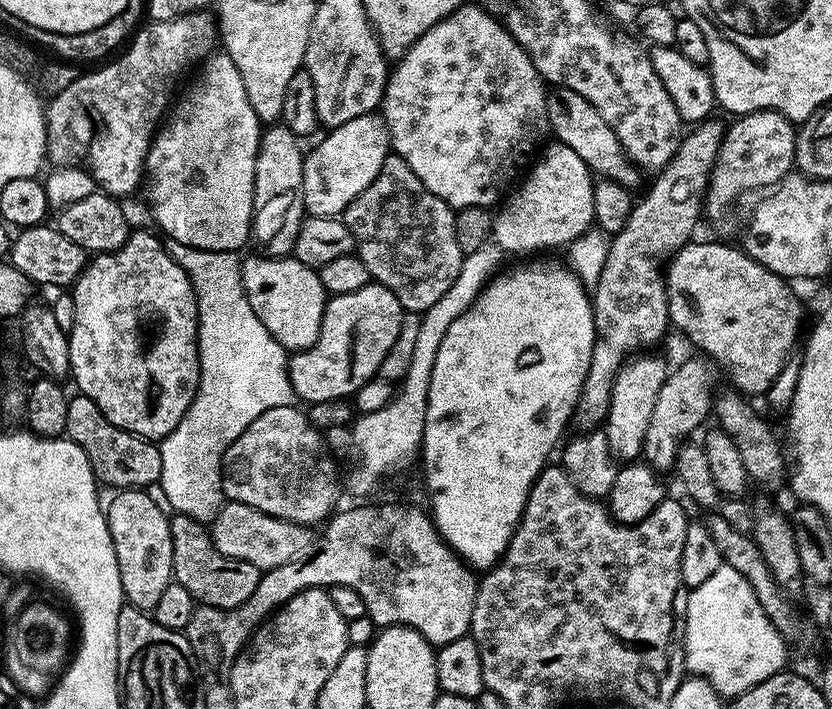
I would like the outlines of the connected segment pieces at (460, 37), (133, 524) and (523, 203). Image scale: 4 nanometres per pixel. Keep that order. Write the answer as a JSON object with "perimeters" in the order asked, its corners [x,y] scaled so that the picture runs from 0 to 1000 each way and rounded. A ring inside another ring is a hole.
{"perimeters":[[[[559,3],[555,10],[540,20],[535,28],[526,31],[512,48],[507,48],[507,54],[502,54],[490,68],[489,76],[475,86],[466,109],[466,120],[462,123],[459,142],[462,176],[466,179],[466,202],[470,213],[475,219],[482,220],[488,228],[488,234],[493,234],[493,240],[498,240],[498,245],[504,251],[506,260],[512,262],[512,268],[517,268],[523,276],[535,282],[544,296],[564,293],[565,291],[579,291],[590,295],[593,291],[600,289],[607,272],[626,252],[627,244],[641,230],[647,210],[655,202],[654,190],[656,193],[660,190],[659,133],[660,126],[656,123],[656,114],[642,93],[635,72],[585,13],[572,3],[569,6],[567,3]]],[[[144,691],[127,711],[130,748],[142,790],[142,810],[147,815],[149,845],[155,853],[172,860],[186,859],[186,852],[198,845],[196,832],[209,818],[204,728],[178,698],[173,691]]],[[[672,200],[661,203],[643,221],[642,230],[633,238],[632,247],[624,255],[623,264],[609,272],[608,281],[600,289],[601,300],[599,298],[595,300],[591,312],[591,339],[601,348],[602,357],[654,358],[657,357],[654,355],[657,350],[674,348],[673,351],[677,351],[679,347],[696,340],[697,331],[713,320],[716,302],[713,243],[708,240],[704,228],[700,228],[700,223],[695,223],[695,217],[690,217],[690,212],[685,212],[685,206]]]]}

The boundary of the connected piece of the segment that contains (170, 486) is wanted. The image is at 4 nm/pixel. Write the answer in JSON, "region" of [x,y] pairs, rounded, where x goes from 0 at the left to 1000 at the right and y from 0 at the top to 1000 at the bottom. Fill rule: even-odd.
{"region":[[[291,454],[272,457],[257,465],[236,465],[236,485],[240,489],[238,550],[219,595],[214,595],[204,614],[191,622],[195,669],[190,688],[197,693],[196,709],[208,724],[242,736],[254,736],[263,725],[264,712],[272,705],[269,687],[264,683],[264,653],[269,636],[288,616],[296,601],[300,601],[300,595],[305,595],[305,590],[310,590],[310,584],[329,573],[349,573],[357,563],[357,556],[346,532],[347,498],[323,471],[320,460],[315,460],[315,454]]]}

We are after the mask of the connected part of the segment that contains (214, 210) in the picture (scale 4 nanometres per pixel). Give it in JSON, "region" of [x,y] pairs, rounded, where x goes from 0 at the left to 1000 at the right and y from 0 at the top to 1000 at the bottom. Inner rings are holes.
{"region":[[[273,76],[249,80],[239,102],[236,120],[213,147],[210,142],[204,162],[184,192],[183,205],[175,212],[178,221],[171,230],[171,260],[174,267],[178,264],[183,305],[202,339],[213,339],[230,350],[287,357],[288,348],[299,343],[303,326],[303,300],[308,288],[306,226],[315,169],[308,162],[305,150],[300,150],[300,138],[296,138],[296,121],[291,121],[286,93],[281,93]]]}

